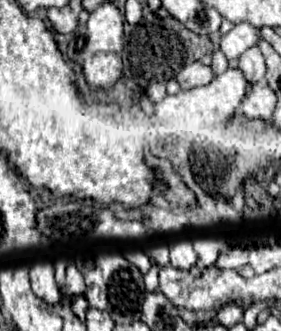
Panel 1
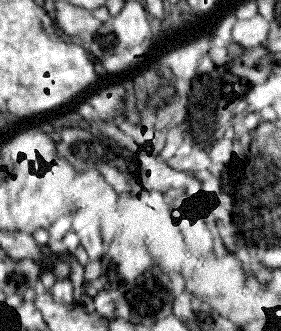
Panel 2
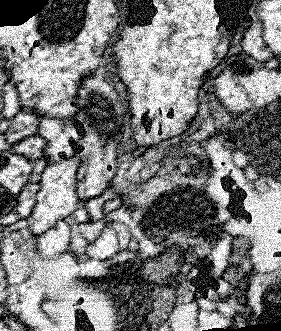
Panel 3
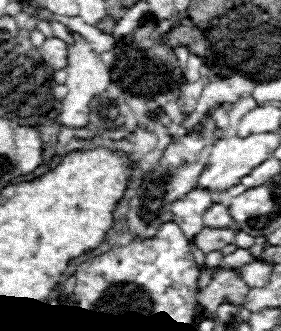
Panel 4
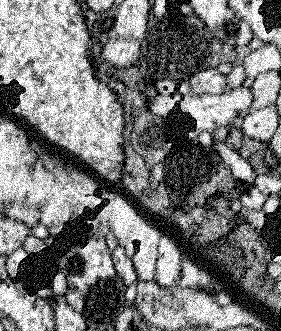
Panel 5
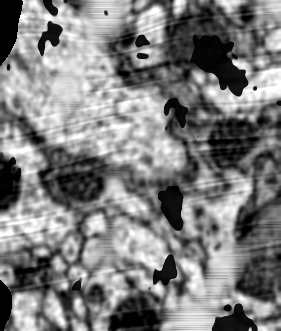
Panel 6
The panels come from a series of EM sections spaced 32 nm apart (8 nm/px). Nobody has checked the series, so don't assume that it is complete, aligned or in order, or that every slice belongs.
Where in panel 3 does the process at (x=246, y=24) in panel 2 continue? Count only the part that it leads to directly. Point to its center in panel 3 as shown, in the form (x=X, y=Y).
(x=264, y=259)

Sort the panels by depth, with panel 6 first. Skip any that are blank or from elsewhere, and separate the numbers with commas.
6, 1, 5, 3, 4, 2

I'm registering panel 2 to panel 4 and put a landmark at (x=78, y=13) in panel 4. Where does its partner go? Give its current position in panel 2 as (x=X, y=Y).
(x=240, y=20)

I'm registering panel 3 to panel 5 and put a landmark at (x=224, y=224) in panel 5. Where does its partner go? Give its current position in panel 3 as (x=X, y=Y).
(x=165, y=273)

